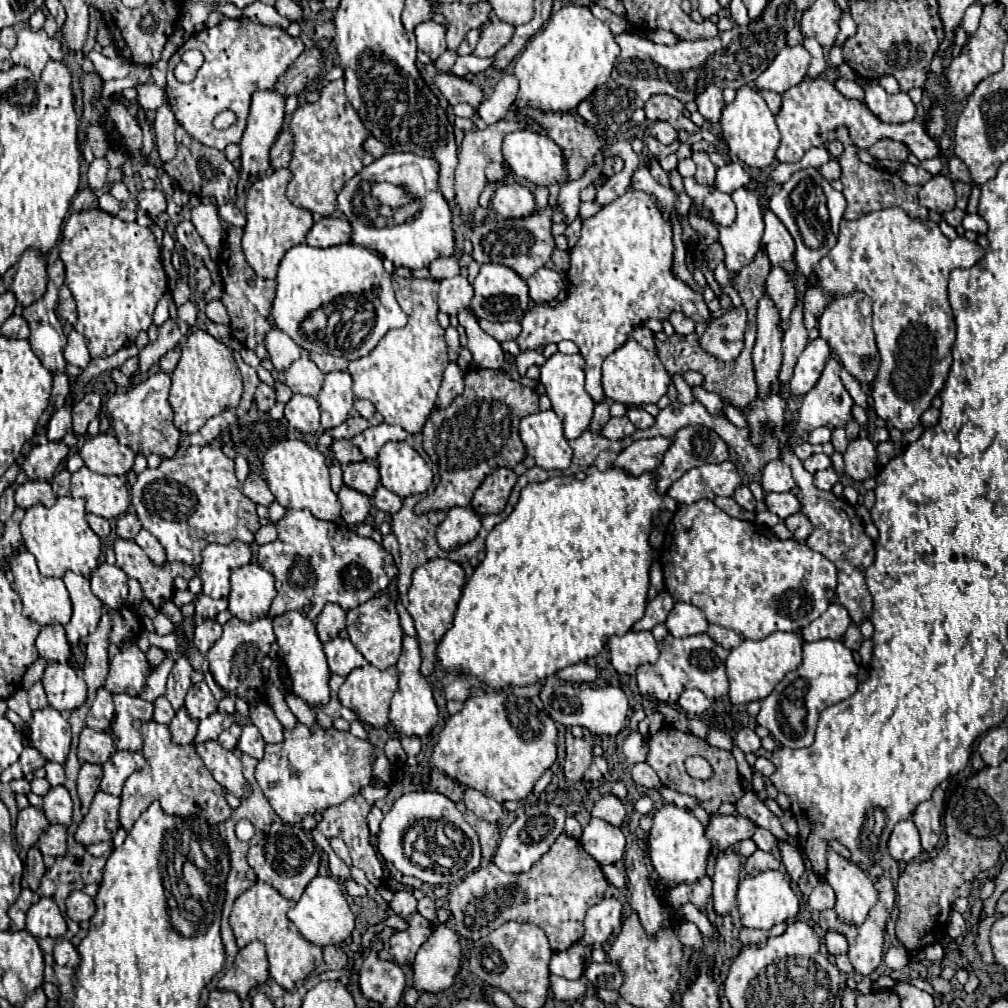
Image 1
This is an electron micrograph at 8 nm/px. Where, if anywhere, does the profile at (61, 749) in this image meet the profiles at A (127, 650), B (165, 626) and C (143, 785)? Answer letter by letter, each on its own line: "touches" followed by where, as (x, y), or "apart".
A: apart
B: apart
C: apart

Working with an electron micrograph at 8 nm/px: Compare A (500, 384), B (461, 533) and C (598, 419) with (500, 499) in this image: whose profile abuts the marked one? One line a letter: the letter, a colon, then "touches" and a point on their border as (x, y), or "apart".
A: touches (486, 476)
B: touches (475, 510)
C: apart

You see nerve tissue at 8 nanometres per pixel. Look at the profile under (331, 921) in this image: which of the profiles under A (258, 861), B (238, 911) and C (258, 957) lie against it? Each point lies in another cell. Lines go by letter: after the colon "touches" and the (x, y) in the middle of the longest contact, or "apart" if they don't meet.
A: touches (304, 888)
B: touches (299, 930)
C: apart

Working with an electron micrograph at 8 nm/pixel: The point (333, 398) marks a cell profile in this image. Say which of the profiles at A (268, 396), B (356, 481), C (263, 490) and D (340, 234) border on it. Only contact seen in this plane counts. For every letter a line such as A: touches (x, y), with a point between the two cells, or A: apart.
A: apart
B: apart
C: apart
D: apart

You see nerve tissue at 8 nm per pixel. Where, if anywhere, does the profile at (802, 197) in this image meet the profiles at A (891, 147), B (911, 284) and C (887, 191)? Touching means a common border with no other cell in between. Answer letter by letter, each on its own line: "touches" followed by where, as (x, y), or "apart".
A: apart
B: touches (832, 247)
C: touches (846, 203)

